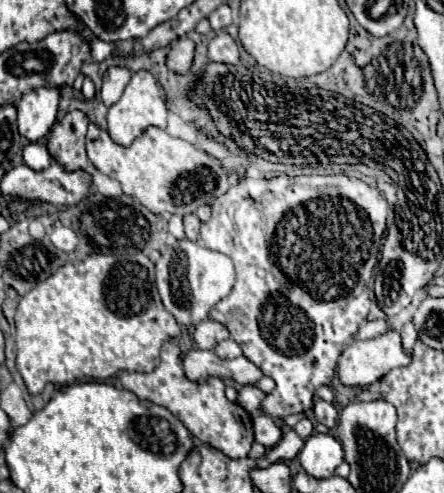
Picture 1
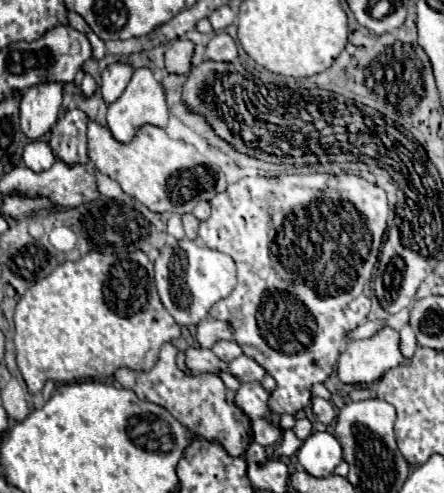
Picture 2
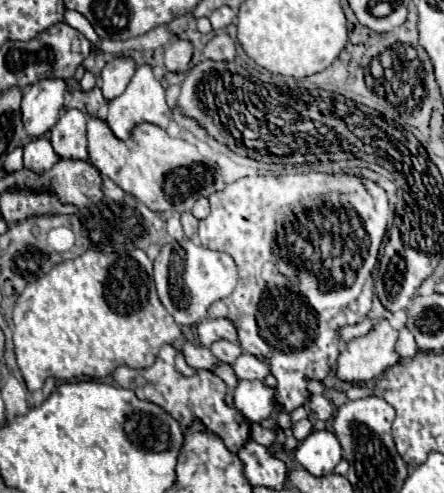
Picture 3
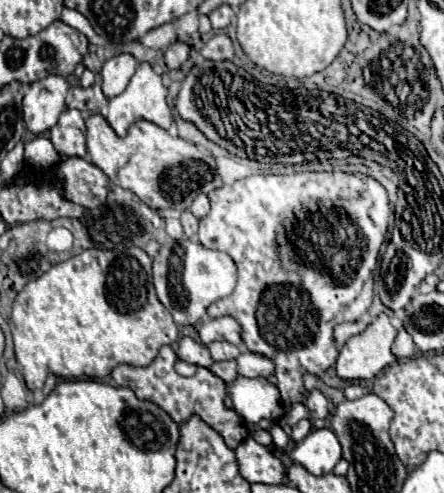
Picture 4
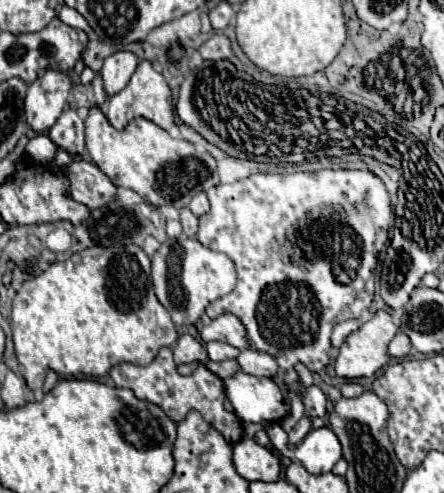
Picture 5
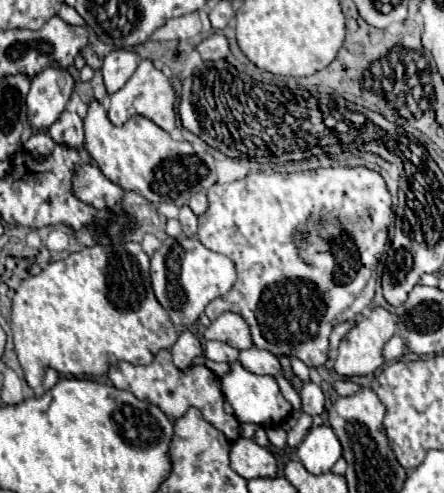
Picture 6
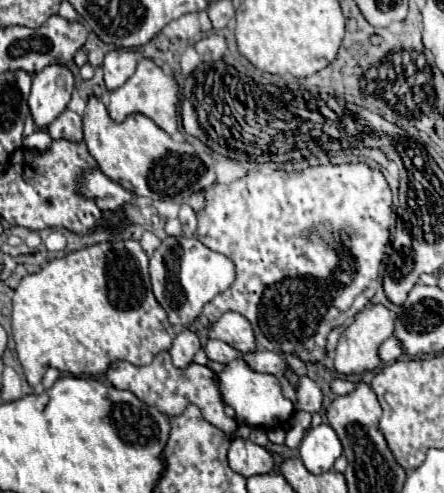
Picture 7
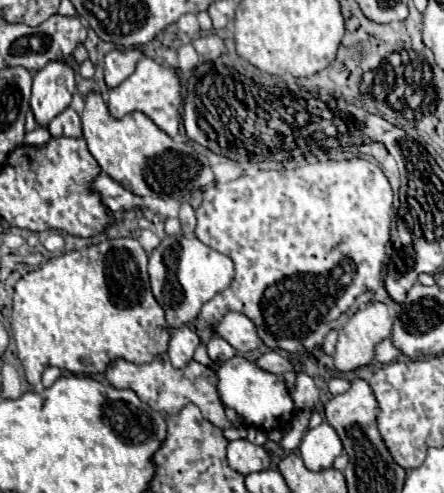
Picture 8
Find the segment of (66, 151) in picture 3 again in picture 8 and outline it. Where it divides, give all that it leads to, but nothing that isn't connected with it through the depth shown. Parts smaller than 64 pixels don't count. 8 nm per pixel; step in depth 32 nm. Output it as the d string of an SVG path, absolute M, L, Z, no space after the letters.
M66 108L62 114L58 114L58 116L48 124L48 132L50 132L54 138L60 138L60 136L80 138L80 136L82 136L80 116L78 116L72 108Z

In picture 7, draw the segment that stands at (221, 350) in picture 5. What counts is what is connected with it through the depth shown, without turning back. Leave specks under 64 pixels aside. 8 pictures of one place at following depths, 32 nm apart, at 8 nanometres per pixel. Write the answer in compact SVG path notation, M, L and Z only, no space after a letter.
M208 340L204 350L206 350L206 356L210 360L222 362L222 364L228 364L228 362L232 362L232 360L236 360L240 356L240 352L236 352L236 348L232 348L226 342L220 342L220 340Z

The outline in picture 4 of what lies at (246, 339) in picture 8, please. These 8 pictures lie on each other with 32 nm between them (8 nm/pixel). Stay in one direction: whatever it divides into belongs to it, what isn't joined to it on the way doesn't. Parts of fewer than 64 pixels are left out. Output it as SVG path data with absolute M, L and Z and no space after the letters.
M222 316L222 318L214 318L210 322L202 322L198 326L198 336L202 340L204 346L208 346L210 342L216 342L216 340L226 340L226 342L232 342L236 346L242 346L242 340L240 340L240 326L234 318L230 316Z

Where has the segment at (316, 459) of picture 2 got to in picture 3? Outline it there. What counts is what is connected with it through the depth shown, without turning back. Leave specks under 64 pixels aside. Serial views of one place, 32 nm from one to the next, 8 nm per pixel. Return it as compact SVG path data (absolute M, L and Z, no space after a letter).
M314 430L296 448L298 462L312 476L328 476L334 472L336 464L342 460L342 448L336 436L328 430Z

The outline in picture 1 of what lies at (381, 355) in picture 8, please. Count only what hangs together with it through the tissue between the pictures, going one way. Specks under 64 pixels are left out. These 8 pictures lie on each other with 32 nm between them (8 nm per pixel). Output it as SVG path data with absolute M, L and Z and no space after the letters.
M406 322L404 324L404 328L402 328L402 342L404 342L404 350L408 350L408 352L412 352L412 346L414 346L414 342L418 340L418 336L416 336L416 328L414 328L414 324L412 322Z

